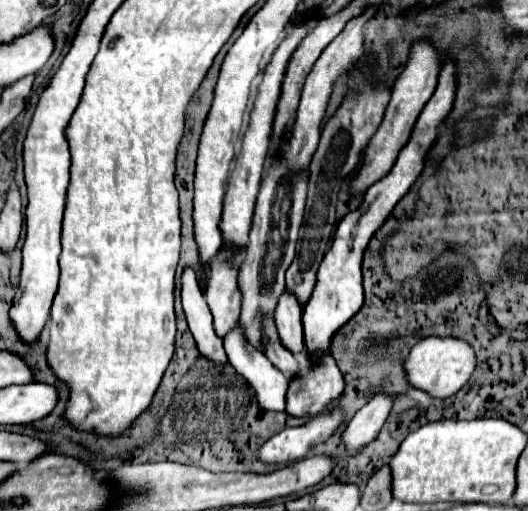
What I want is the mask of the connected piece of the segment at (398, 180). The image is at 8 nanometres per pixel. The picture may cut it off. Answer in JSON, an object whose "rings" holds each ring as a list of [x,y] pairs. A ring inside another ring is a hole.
{"rings":[[[448,62],[440,72],[436,92],[432,94],[432,98],[420,112],[418,122],[412,130],[412,136],[410,136],[408,144],[400,150],[398,160],[392,166],[390,174],[384,176],[382,180],[378,180],[374,186],[370,186],[364,194],[364,202],[360,204],[360,208],[350,212],[348,216],[344,216],[340,220],[340,224],[336,226],[336,236],[334,236],[332,248],[326,252],[326,256],[320,264],[316,288],[314,288],[308,304],[304,306],[304,314],[302,314],[304,344],[306,344],[308,354],[314,364],[318,364],[324,354],[330,354],[330,342],[332,342],[334,334],[362,308],[362,302],[364,302],[362,270],[360,270],[362,254],[364,254],[372,234],[384,224],[384,220],[388,218],[388,214],[392,212],[396,202],[410,190],[414,180],[420,176],[420,172],[424,168],[424,158],[426,158],[432,142],[438,138],[438,126],[452,108],[454,86],[456,86],[456,68],[452,62]]]}

